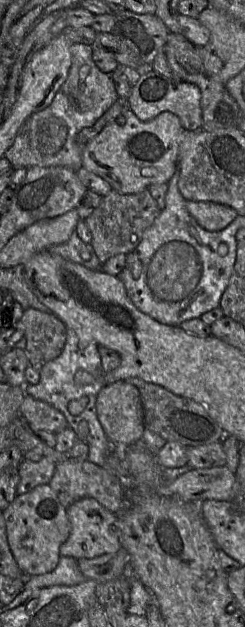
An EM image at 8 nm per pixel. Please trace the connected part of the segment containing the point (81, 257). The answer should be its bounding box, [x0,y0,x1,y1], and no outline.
[48,233,102,270]

